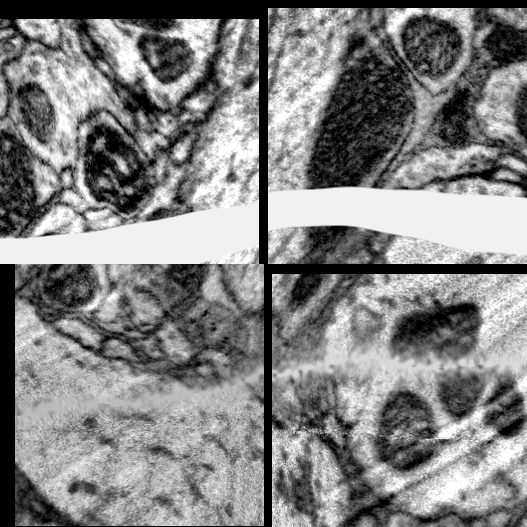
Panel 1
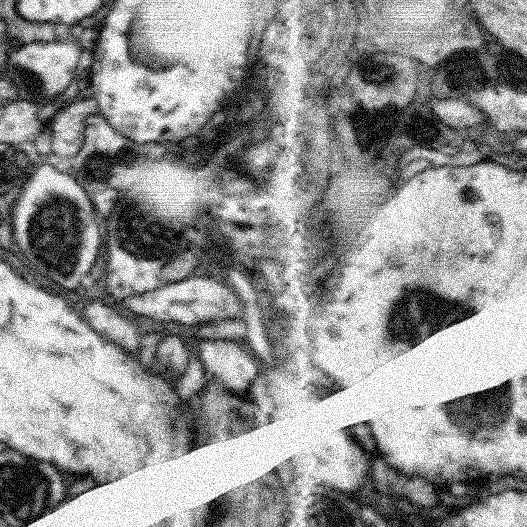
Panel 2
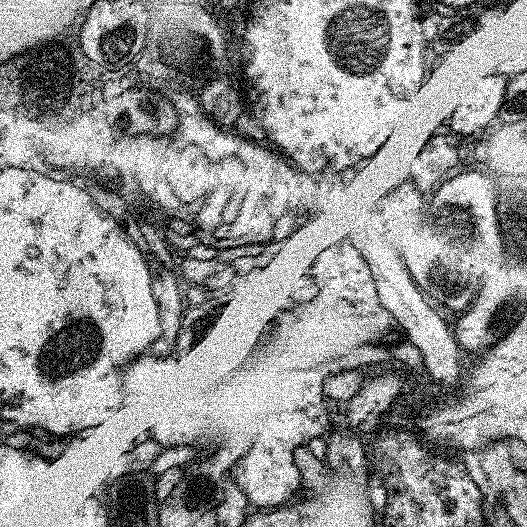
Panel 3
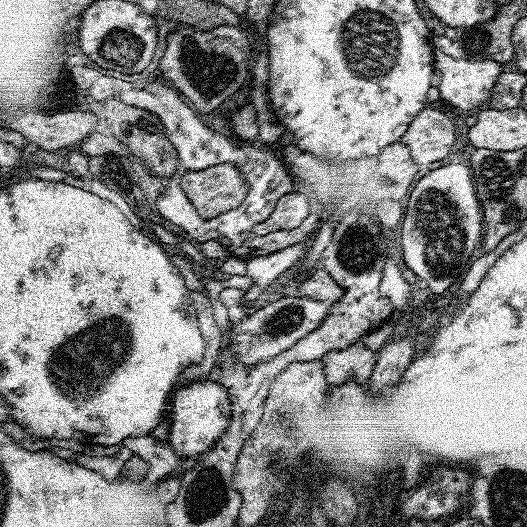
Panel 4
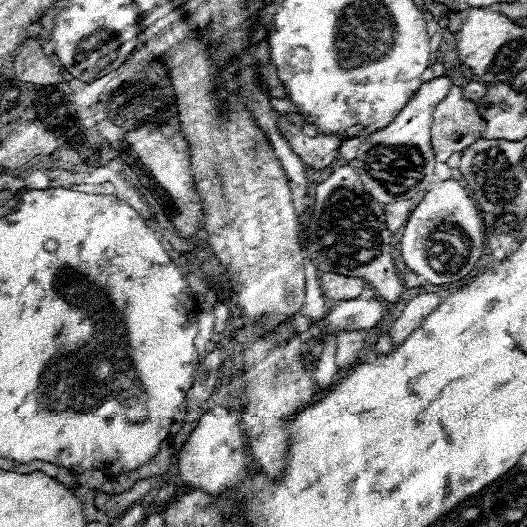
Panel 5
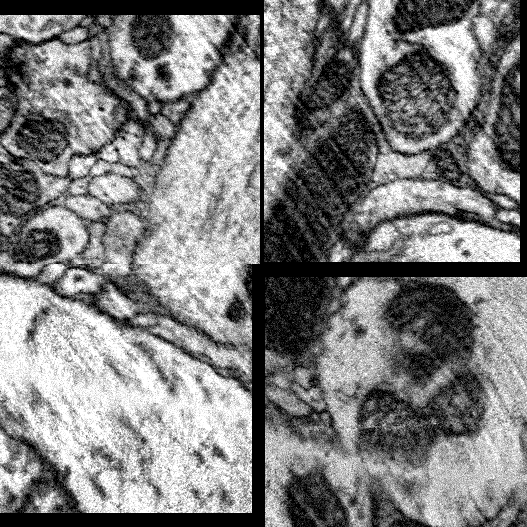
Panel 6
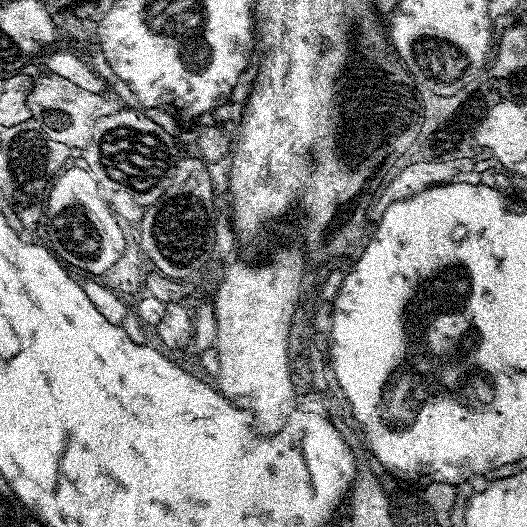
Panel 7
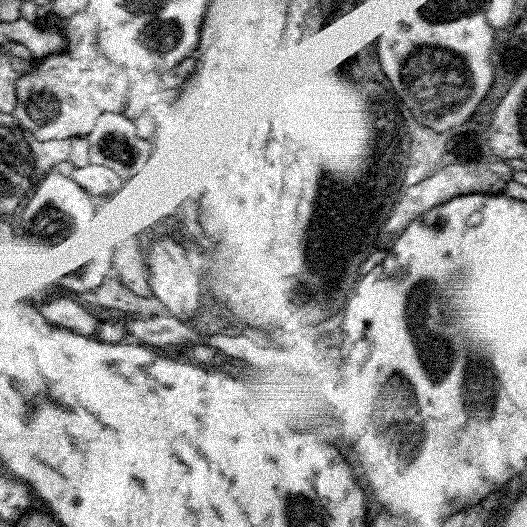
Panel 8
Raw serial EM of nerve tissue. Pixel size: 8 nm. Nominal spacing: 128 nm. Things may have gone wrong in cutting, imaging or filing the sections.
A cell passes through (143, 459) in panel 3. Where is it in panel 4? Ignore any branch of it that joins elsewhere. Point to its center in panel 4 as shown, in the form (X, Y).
(109, 468)

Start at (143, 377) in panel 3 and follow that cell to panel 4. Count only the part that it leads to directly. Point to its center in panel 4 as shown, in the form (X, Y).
(198, 414)

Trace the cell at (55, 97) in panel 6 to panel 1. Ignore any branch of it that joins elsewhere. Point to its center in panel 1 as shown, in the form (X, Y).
(42, 97)

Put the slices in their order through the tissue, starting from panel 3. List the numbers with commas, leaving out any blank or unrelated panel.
3, 4, 2, 5, 7, 1, 8, 6

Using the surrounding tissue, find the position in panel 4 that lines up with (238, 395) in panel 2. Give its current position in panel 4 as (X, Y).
(282, 401)

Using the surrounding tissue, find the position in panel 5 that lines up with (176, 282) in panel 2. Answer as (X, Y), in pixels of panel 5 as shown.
(334, 302)

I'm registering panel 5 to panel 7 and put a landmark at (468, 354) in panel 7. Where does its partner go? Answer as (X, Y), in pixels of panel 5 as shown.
(62, 354)

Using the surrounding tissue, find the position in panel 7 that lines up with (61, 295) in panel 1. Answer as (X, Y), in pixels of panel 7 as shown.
(67, 242)

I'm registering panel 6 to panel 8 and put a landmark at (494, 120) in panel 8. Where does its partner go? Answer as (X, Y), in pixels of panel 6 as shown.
(468, 135)

